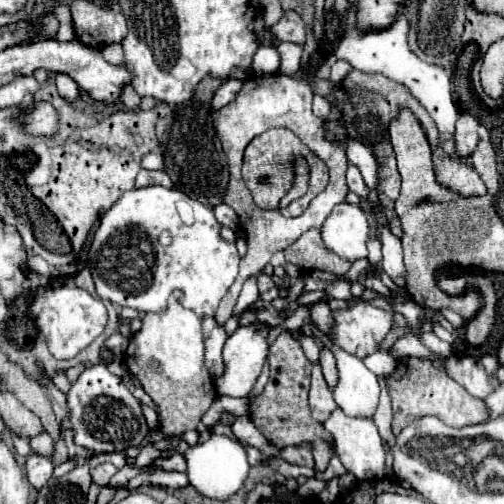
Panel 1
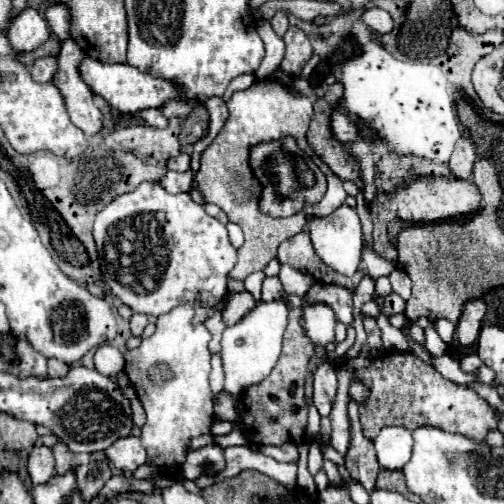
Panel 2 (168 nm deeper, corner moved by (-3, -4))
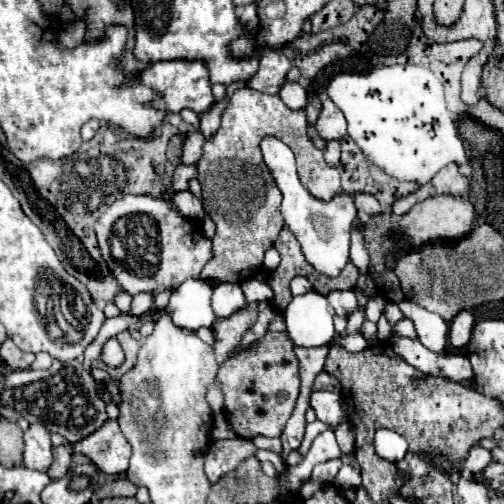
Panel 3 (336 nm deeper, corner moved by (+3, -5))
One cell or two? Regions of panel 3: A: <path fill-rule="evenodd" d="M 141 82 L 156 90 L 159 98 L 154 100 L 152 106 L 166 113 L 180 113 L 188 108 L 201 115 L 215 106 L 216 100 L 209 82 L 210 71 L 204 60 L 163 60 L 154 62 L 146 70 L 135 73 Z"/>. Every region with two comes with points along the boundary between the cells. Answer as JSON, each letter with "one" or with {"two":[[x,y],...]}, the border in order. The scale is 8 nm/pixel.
{"A":"one"}

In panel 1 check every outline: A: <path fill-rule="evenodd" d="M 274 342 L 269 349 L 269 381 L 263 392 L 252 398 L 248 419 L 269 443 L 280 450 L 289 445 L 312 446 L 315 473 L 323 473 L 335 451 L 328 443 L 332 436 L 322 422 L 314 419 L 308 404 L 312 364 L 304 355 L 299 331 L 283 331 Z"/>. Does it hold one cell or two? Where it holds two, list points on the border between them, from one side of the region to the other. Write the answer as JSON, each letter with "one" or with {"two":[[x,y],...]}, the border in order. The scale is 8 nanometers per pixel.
{"A":"one"}

